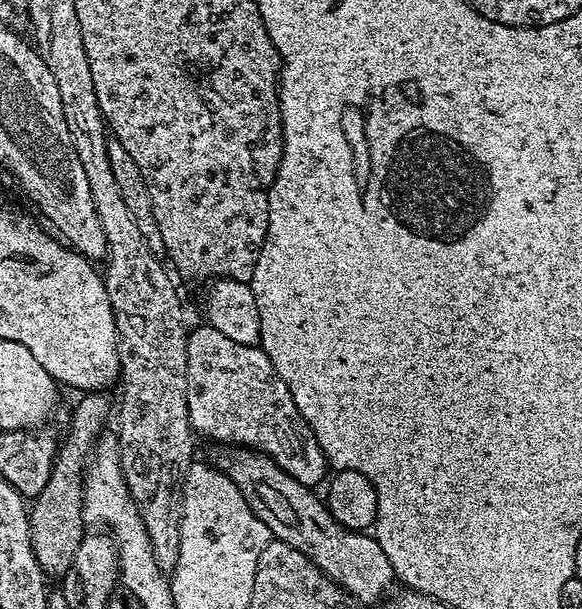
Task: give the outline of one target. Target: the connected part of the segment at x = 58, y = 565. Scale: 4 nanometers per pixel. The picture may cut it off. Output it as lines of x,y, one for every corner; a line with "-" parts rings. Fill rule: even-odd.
91,391
79,398
82,400
75,405
74,416
70,419
70,436
67,437
66,444
63,447
61,444
57,448
54,456
54,467
50,470
50,476
48,477
48,485
44,485
44,489
39,493
37,499
33,500
32,506
29,508
30,544
34,550
36,561
42,566
43,575
47,577
53,577
53,575
62,577
66,574
66,571
73,565
76,551
80,547
80,541
84,534
84,528
82,528
82,515
84,519
84,508
82,505
84,472
87,470
88,460
95,450
96,440
103,434
103,432
101,433
102,426
105,425
106,418
110,415
110,399
108,396
109,394
100,391

